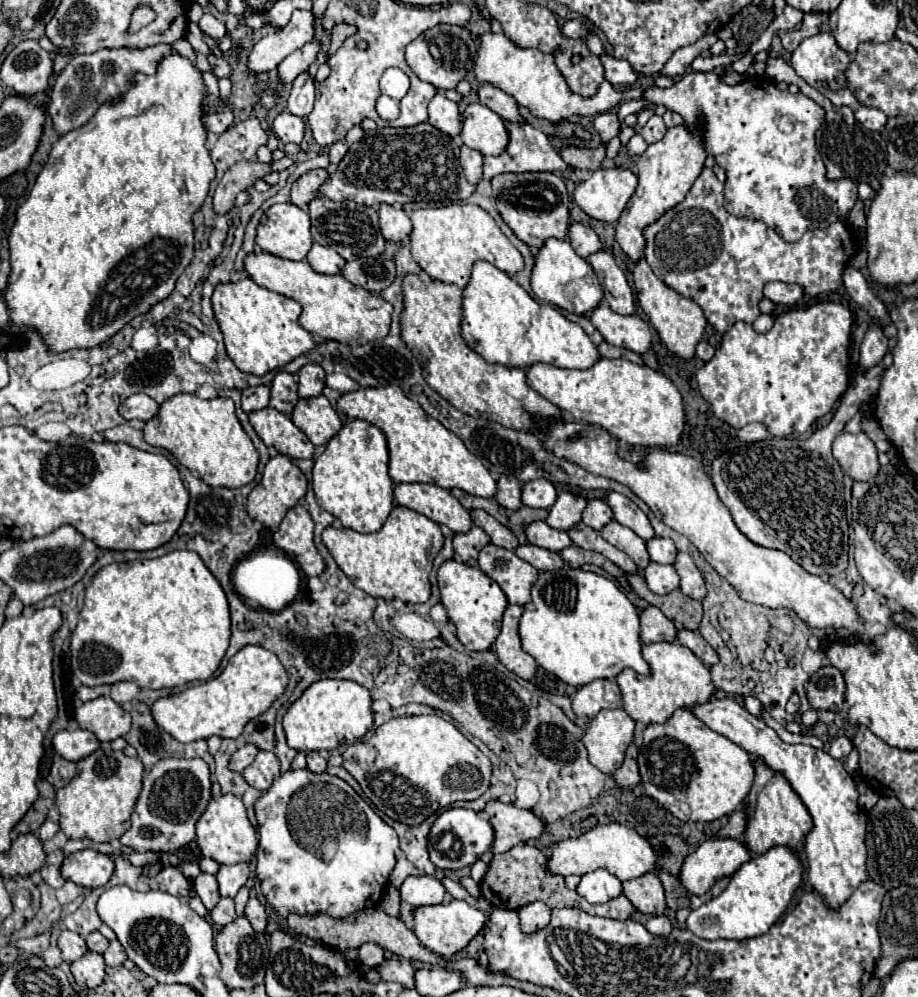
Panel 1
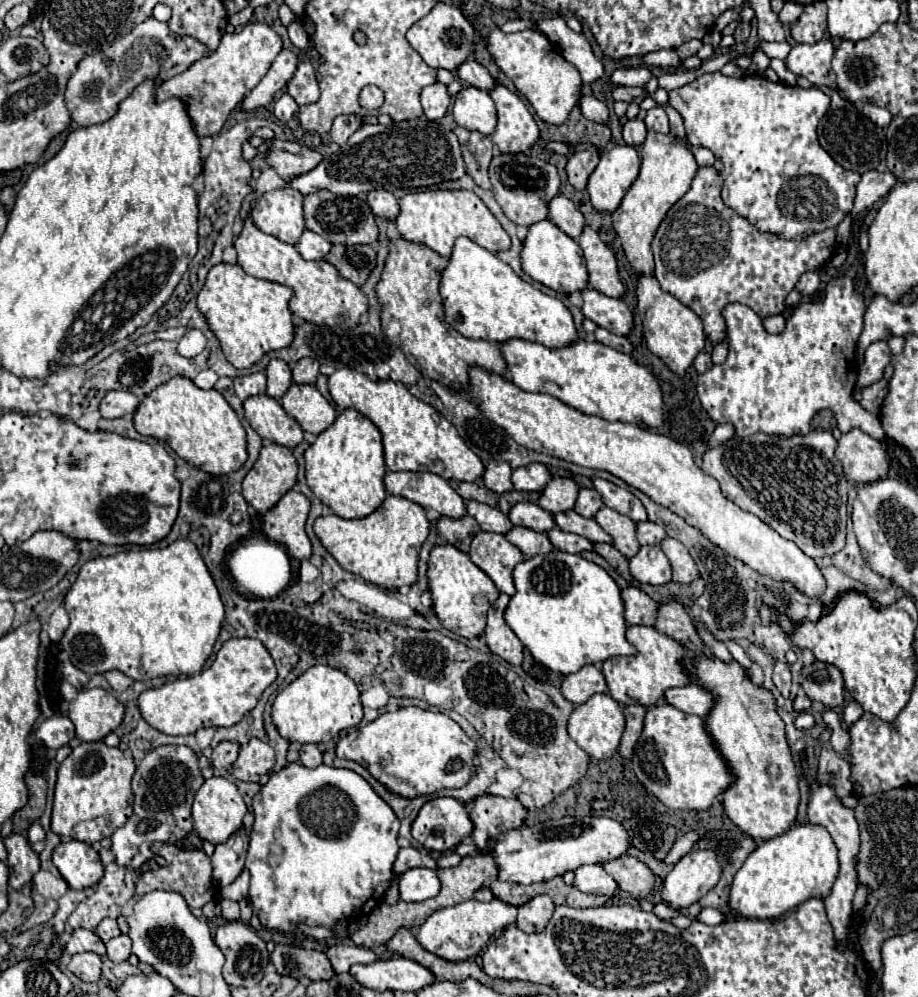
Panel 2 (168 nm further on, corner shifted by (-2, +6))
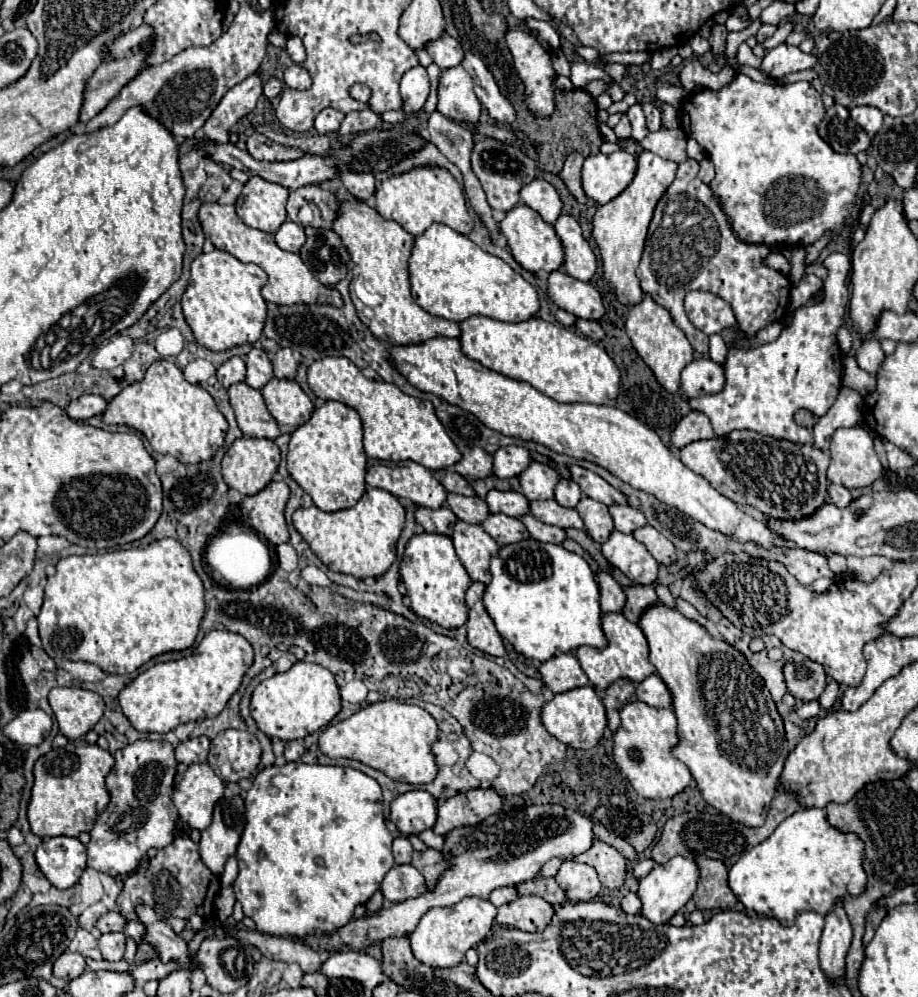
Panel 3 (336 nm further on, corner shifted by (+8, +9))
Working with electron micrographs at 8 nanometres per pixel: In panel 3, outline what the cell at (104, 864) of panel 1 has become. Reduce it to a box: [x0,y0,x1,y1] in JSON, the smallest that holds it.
[36,836,86,888]

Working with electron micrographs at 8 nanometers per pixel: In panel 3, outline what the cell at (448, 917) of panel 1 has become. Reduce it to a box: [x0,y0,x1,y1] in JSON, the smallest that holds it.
[410,898,498,968]

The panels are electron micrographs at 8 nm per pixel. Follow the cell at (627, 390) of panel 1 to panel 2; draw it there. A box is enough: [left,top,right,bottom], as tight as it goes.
[500,339,662,427]

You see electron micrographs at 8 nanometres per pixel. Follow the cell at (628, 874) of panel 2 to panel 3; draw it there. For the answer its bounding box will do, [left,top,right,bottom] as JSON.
[576,840,626,890]

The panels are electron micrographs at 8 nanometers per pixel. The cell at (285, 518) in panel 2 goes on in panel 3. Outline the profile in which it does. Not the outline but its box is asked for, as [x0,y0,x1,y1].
[242,482,290,546]

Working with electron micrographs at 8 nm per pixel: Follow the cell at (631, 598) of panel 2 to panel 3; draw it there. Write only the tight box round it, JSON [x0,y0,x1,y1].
[598,572,626,612]

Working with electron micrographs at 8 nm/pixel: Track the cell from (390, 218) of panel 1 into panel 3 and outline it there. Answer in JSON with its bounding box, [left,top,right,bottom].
[340,174,376,202]

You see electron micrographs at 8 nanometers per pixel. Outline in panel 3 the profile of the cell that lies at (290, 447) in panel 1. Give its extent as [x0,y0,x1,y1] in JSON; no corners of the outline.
[228,382,282,440]

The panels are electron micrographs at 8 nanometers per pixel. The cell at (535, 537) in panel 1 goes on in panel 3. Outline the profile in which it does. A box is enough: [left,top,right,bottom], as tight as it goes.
[486,490,530,518]

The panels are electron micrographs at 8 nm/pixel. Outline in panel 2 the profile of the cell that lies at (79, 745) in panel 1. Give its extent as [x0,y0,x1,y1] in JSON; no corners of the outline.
[30,715,74,749]

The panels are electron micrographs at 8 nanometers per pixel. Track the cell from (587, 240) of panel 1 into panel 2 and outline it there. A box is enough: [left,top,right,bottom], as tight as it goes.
[548,193,584,239]

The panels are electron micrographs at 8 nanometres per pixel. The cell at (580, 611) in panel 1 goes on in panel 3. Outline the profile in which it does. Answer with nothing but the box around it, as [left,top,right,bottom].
[484,538,608,662]

